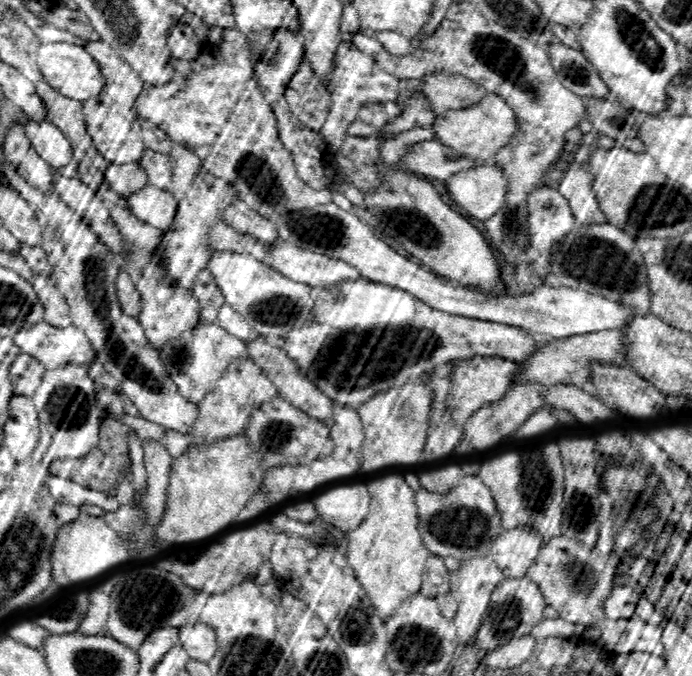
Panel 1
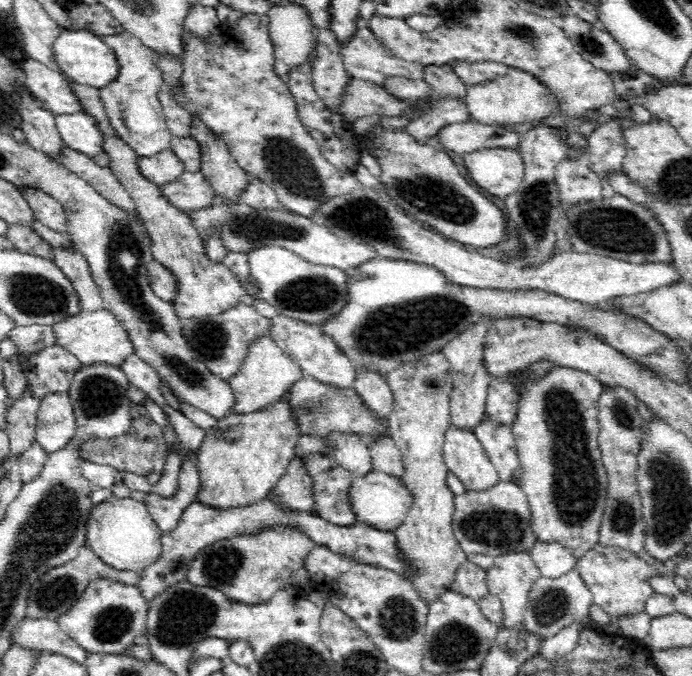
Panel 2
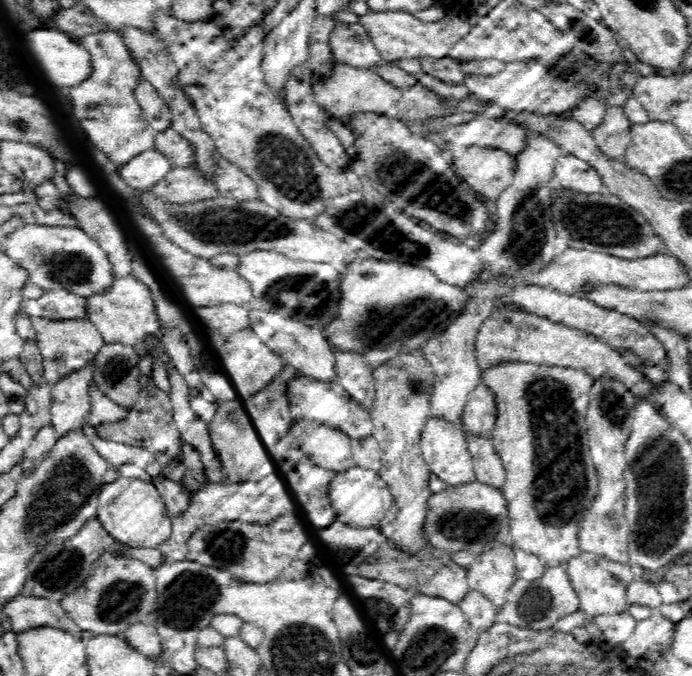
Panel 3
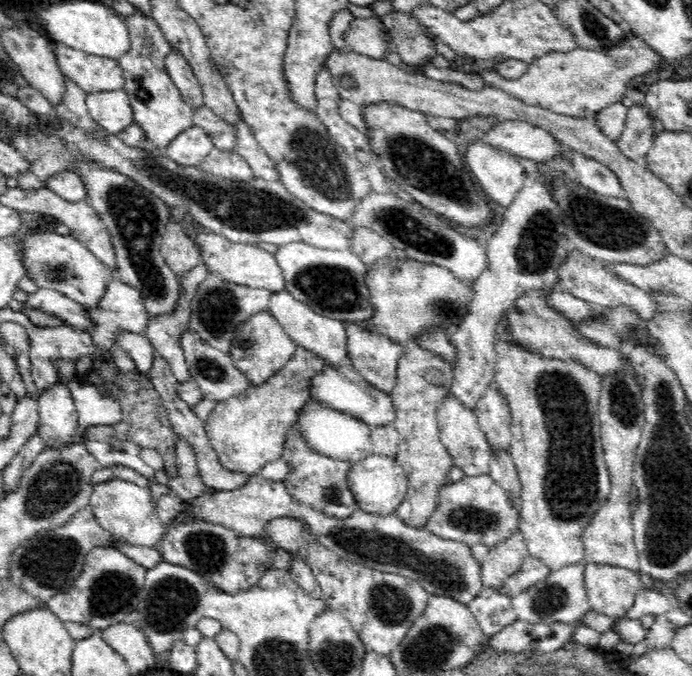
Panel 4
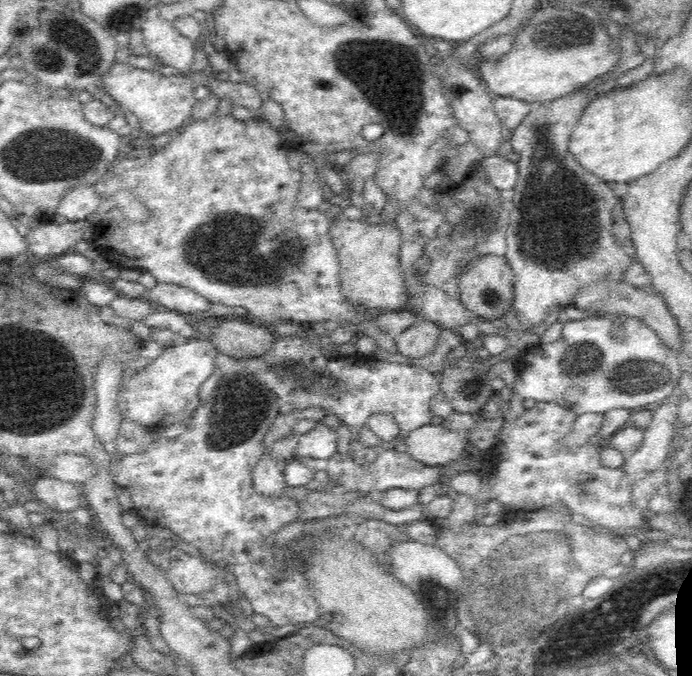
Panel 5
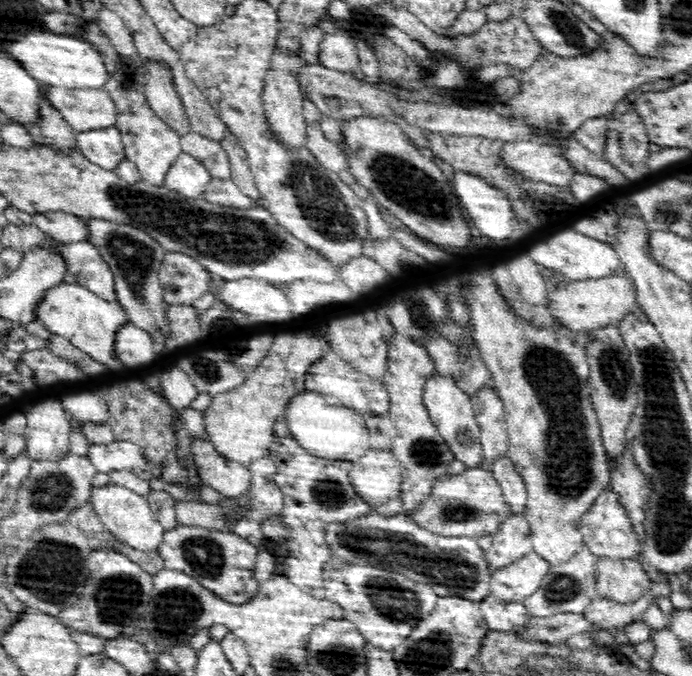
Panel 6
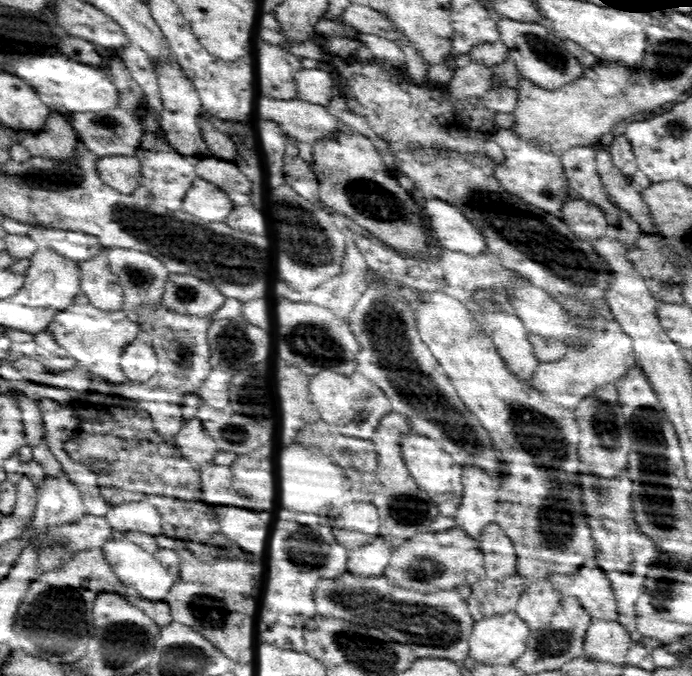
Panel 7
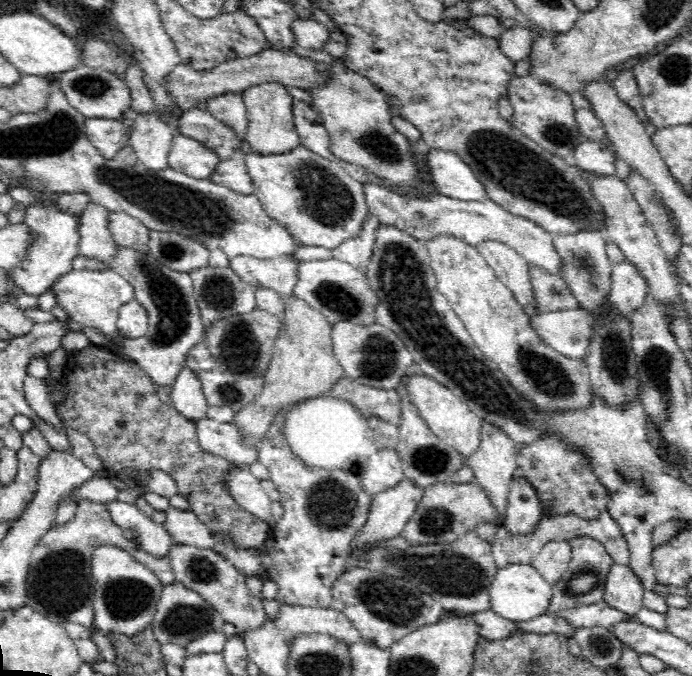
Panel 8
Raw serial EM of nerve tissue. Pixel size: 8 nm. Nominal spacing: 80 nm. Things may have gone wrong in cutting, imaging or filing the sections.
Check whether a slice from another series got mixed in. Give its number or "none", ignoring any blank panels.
5

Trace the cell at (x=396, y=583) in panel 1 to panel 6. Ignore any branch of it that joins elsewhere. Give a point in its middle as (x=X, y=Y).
(x=420, y=447)

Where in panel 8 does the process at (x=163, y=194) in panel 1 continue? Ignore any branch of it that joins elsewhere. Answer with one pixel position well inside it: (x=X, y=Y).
(x=233, y=173)

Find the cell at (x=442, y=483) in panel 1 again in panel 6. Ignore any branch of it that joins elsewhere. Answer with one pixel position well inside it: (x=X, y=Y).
(x=452, y=414)

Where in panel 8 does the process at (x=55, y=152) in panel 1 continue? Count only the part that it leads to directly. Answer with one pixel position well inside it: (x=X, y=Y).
(x=108, y=136)

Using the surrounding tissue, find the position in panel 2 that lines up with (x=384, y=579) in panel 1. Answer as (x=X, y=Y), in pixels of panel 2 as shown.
(x=424, y=579)

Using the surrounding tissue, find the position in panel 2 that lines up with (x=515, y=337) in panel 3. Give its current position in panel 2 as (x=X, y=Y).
(x=525, y=338)

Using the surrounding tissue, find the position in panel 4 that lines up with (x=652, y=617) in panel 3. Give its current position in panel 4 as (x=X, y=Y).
(x=660, y=622)

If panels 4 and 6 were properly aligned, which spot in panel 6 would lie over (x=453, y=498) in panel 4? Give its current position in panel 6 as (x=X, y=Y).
(x=453, y=494)

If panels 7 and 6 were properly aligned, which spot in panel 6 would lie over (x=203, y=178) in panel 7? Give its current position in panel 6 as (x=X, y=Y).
(x=188, y=150)

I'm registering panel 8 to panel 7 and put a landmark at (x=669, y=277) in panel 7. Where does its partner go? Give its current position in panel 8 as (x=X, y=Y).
(x=675, y=221)

